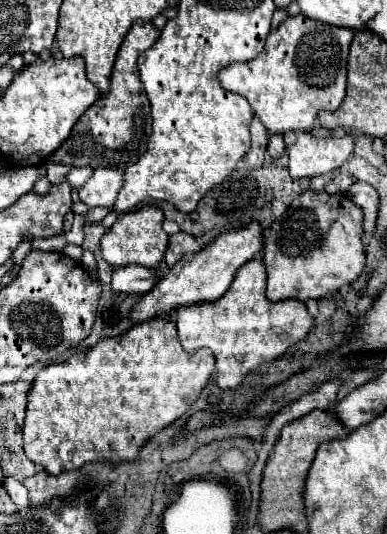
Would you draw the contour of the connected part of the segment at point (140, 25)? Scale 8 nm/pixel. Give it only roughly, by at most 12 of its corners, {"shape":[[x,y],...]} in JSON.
{"shape":[[136,21],[110,91],[48,157],[124,171],[152,133],[136,59],[160,31]]}

